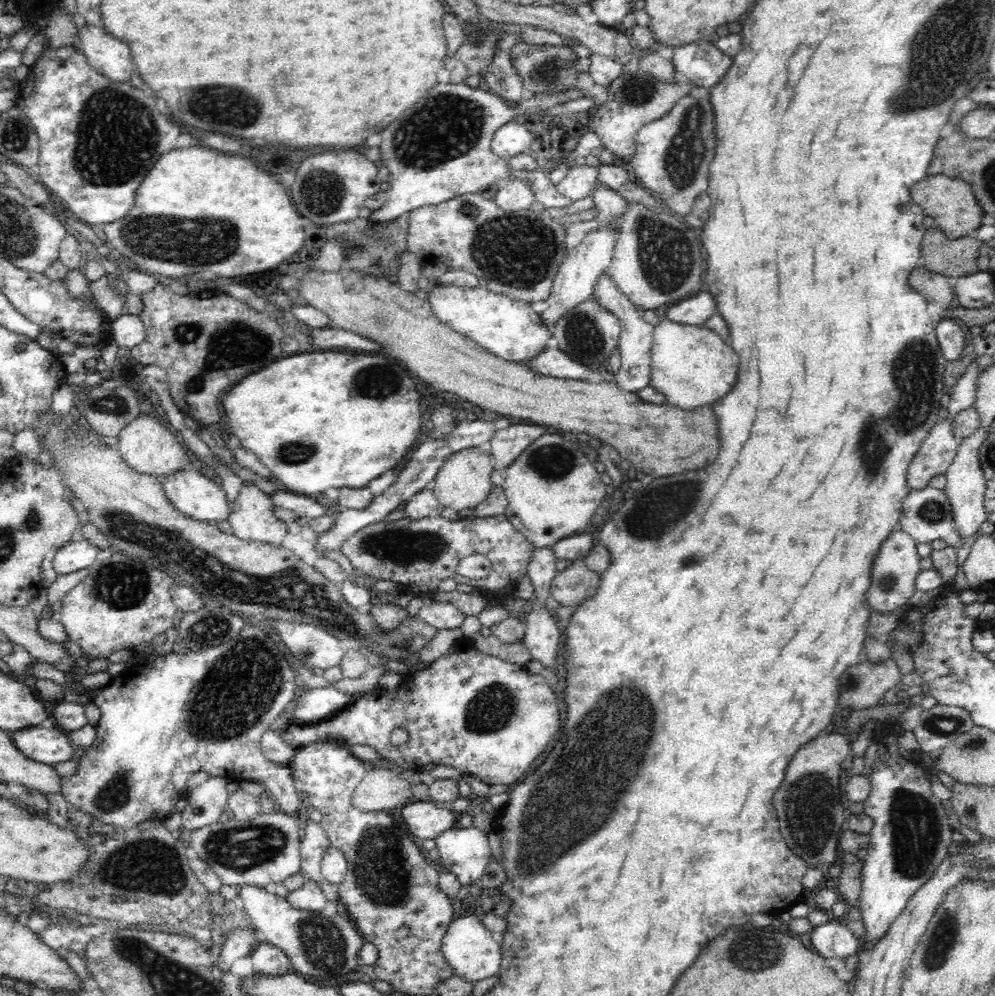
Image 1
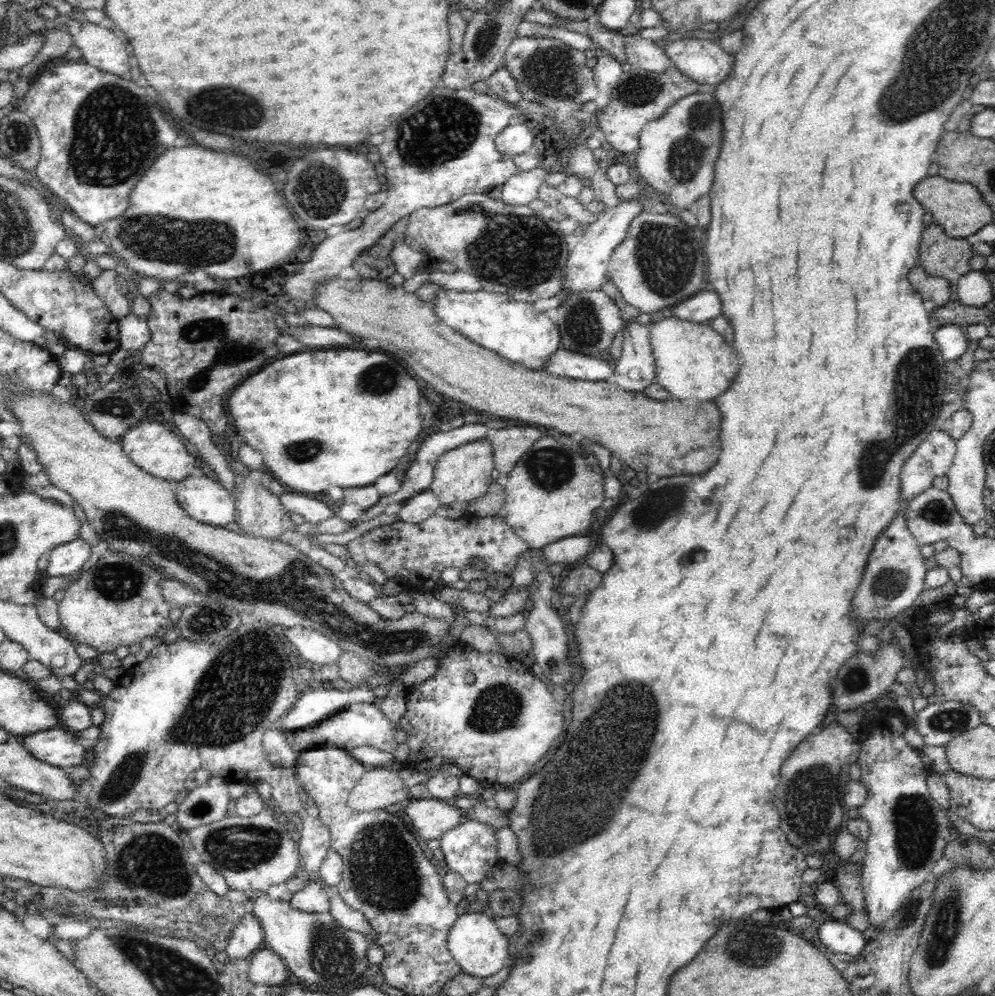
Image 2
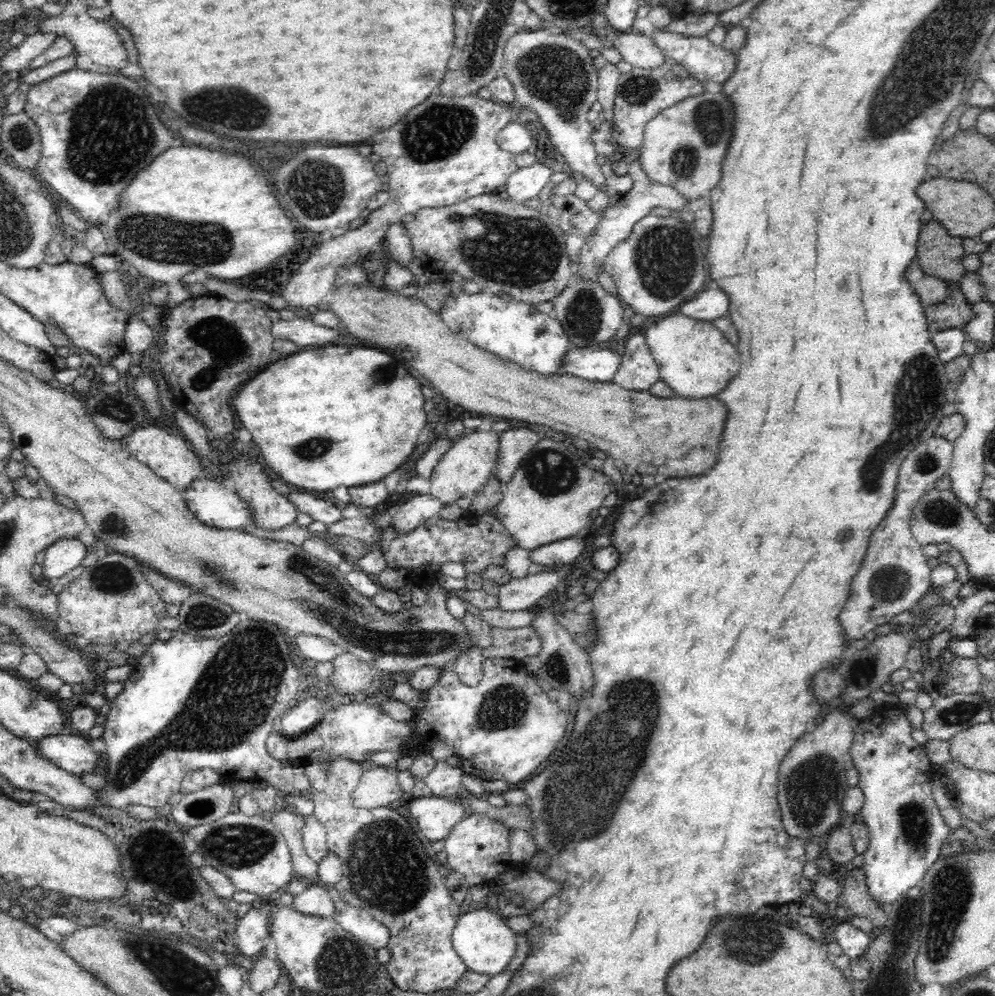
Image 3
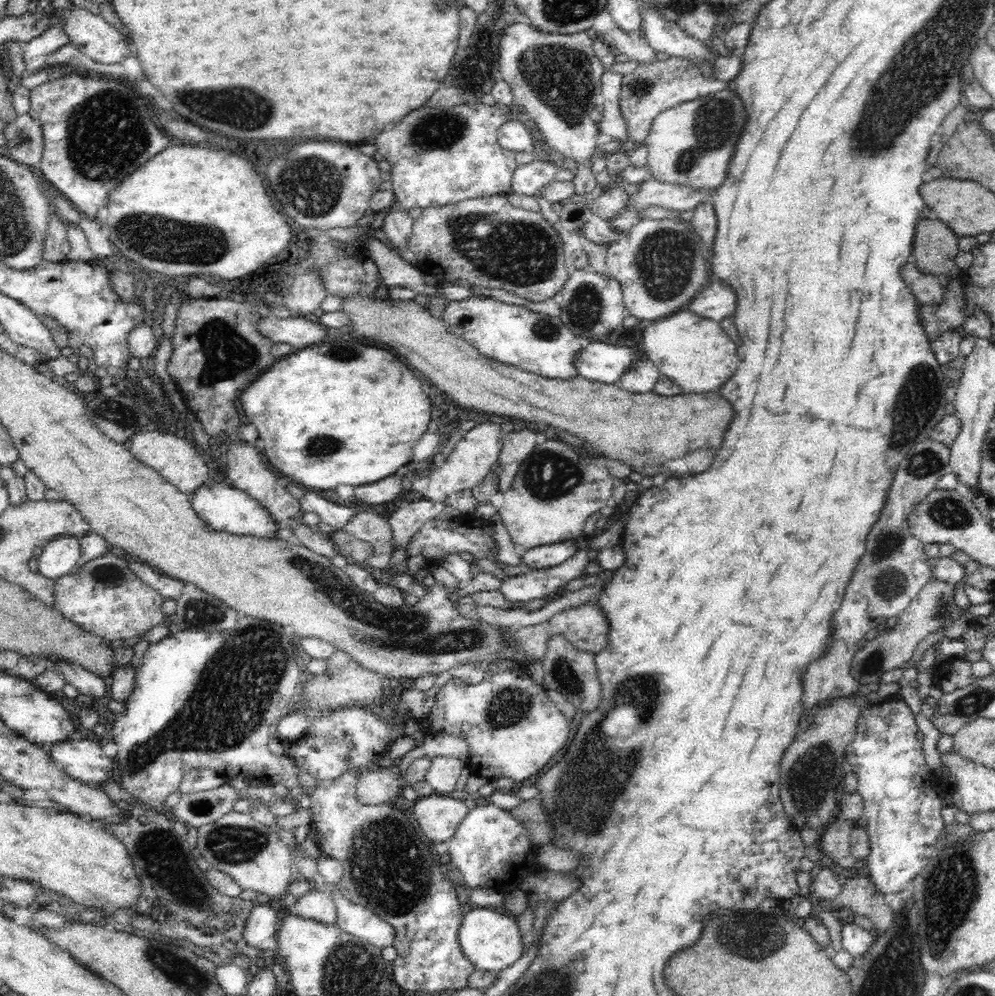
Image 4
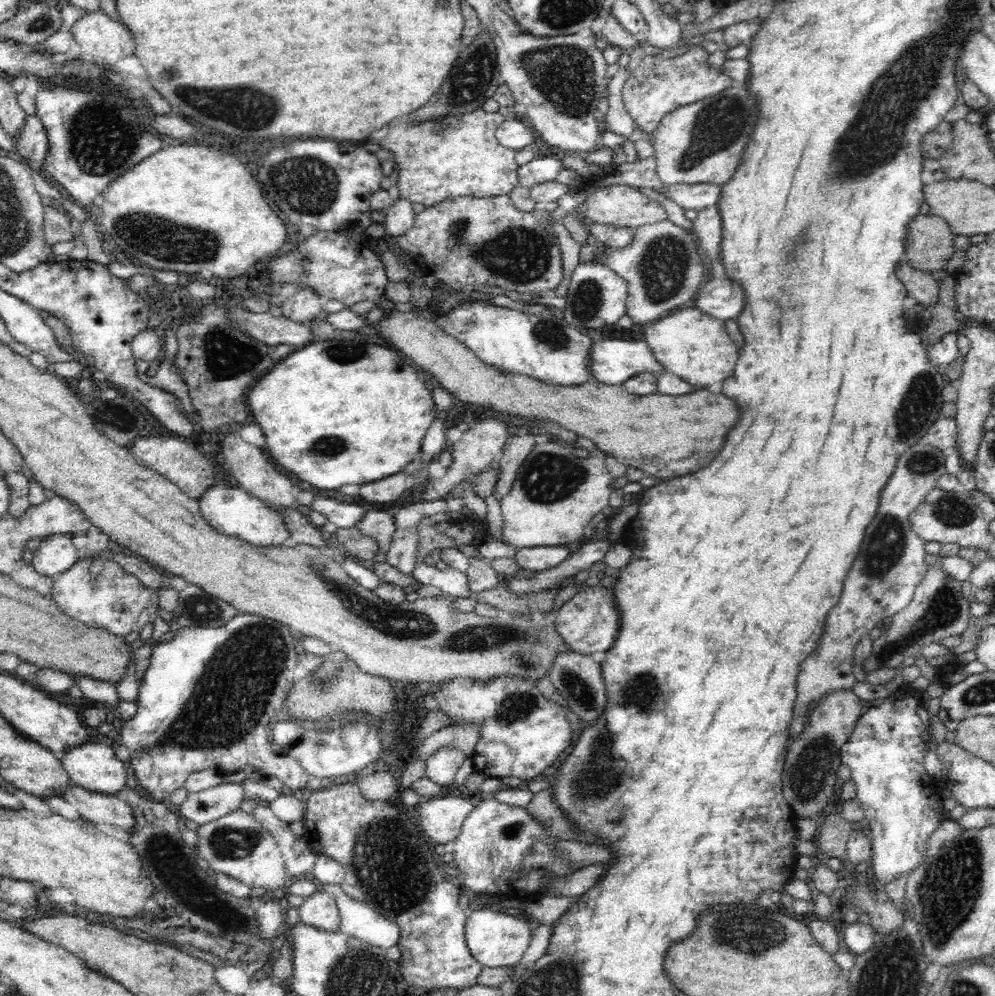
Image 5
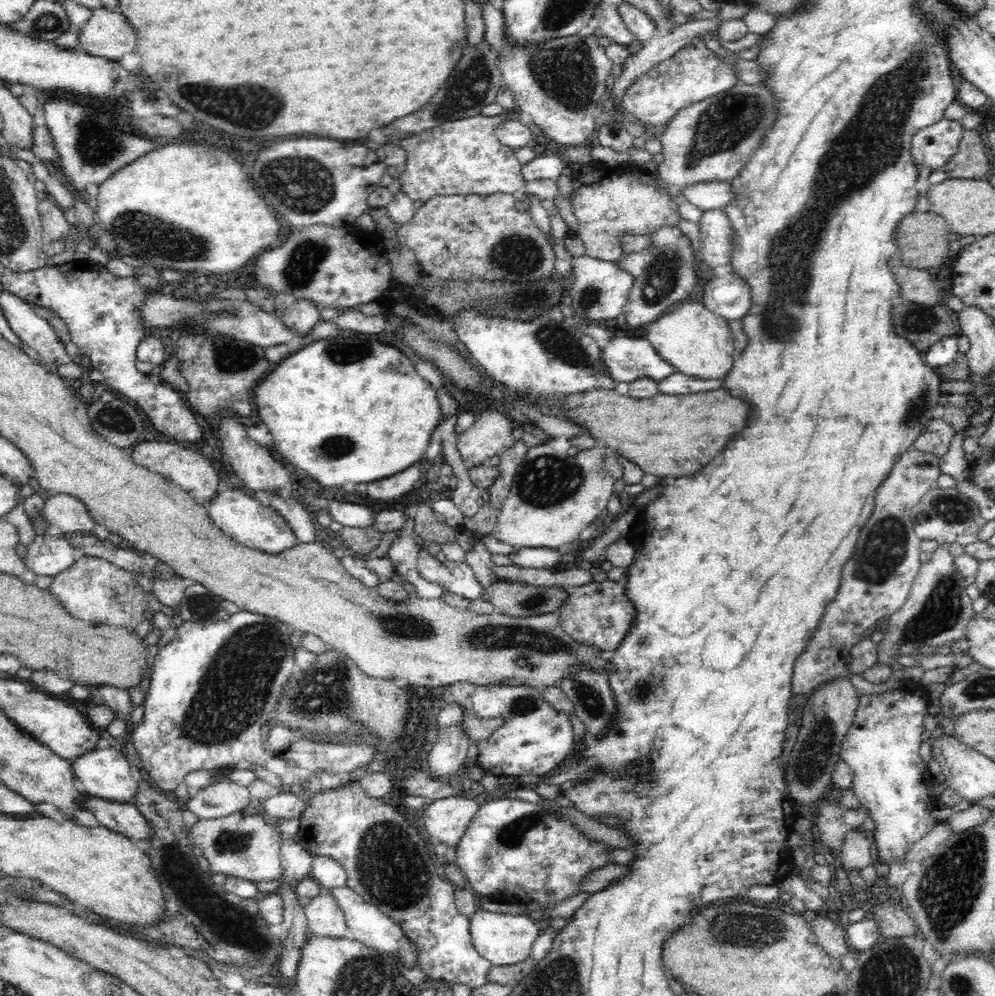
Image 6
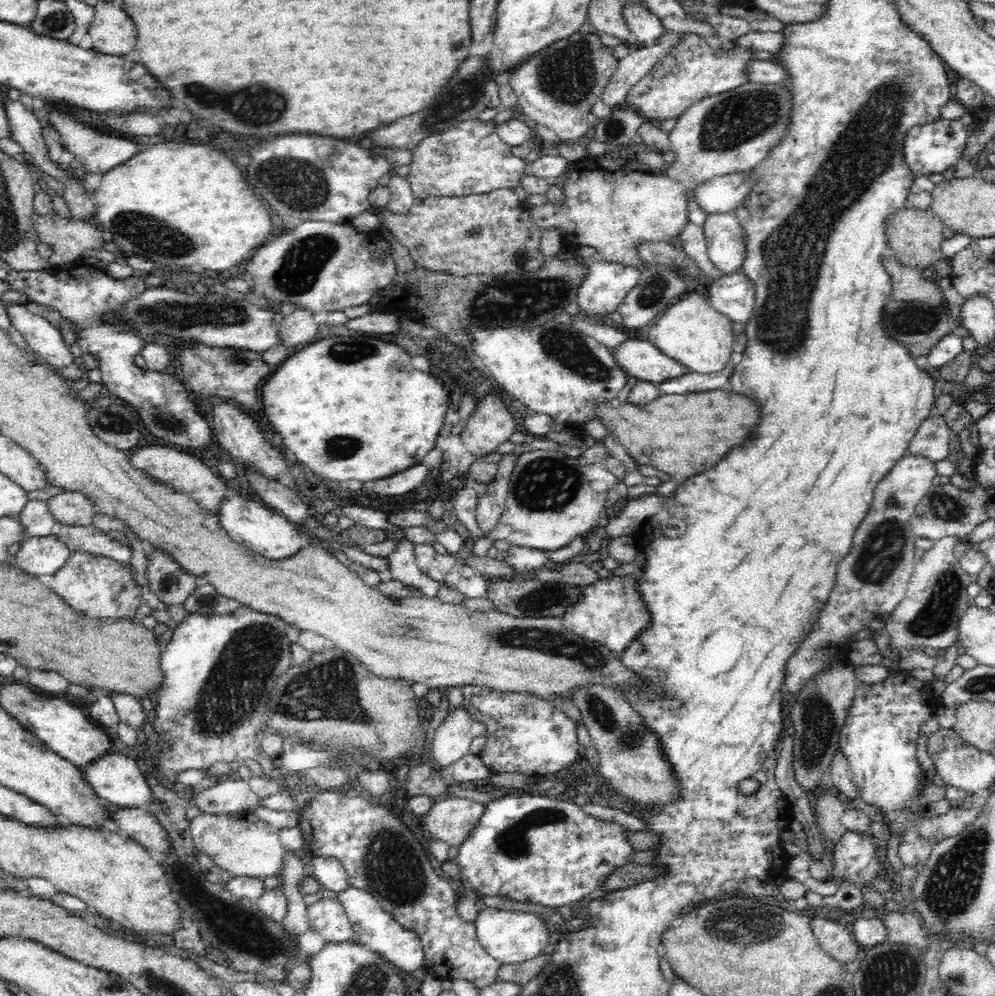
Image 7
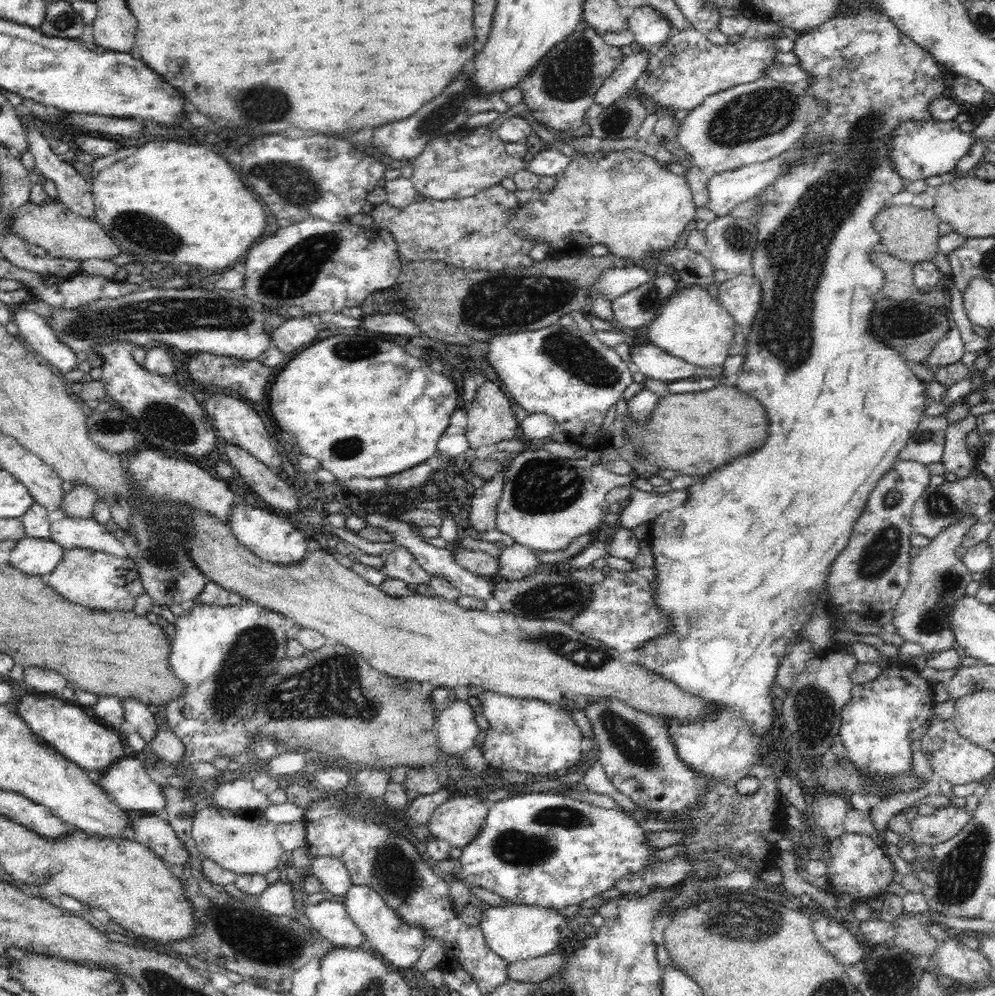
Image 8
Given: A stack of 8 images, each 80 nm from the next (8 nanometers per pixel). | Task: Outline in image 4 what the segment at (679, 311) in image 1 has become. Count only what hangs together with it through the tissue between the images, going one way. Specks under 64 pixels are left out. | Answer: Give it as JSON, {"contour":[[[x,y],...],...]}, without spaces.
{"contour":[[[714,280],[710,286],[703,287],[686,308],[702,318],[720,322],[733,314],[736,301],[737,296],[732,287]]]}

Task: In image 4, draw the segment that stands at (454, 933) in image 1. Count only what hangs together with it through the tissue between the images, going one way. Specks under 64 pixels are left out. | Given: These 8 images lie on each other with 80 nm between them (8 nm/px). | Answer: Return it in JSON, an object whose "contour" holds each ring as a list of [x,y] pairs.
{"contour":[[[472,907],[459,926],[459,943],[464,956],[478,970],[494,972],[512,966],[523,954],[522,930],[510,915],[498,913],[494,909]]]}

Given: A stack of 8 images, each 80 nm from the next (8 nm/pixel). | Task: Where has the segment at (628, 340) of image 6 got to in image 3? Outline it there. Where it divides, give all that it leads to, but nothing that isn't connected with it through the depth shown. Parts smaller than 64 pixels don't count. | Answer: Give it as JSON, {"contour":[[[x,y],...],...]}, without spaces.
{"contour":[[[570,348],[564,356],[564,374],[592,382],[611,382],[620,366],[620,353],[608,348]]]}

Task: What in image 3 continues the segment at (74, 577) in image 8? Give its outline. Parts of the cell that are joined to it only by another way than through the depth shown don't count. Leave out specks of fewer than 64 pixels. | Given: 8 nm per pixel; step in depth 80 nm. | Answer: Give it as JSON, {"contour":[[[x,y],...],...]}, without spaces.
{"contour":[[[107,551],[91,567],[67,584],[58,597],[59,616],[70,623],[72,634],[97,645],[133,643],[148,633],[154,633],[159,620],[167,616],[167,603],[146,577],[144,566],[119,552]]]}

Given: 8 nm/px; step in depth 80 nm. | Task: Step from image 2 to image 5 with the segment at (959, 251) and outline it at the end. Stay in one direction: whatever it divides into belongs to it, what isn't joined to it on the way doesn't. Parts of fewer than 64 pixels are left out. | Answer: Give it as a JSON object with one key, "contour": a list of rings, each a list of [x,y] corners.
{"contour":[[[918,214],[908,222],[908,227],[905,228],[904,248],[902,258],[908,262],[908,265],[912,265],[912,268],[921,272],[946,270],[948,260],[957,250],[954,247],[954,234],[949,224],[944,218],[930,214]]]}

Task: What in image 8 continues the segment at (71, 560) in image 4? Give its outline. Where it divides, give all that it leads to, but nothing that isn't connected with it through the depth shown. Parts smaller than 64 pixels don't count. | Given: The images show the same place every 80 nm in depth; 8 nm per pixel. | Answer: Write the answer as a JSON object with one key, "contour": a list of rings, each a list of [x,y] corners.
{"contour":[[[24,537],[16,541],[10,550],[9,564],[30,576],[40,577],[51,573],[61,558],[64,558],[63,546],[52,539]]]}

